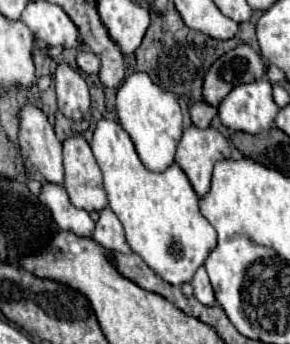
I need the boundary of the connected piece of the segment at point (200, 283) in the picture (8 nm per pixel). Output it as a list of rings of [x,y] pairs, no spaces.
[[[199,267],[199,269],[195,271],[195,277],[193,277],[191,285],[193,285],[193,289],[195,289],[195,297],[197,297],[203,305],[213,305],[213,303],[215,303],[213,289],[211,289],[207,271],[205,271],[203,267]]]

